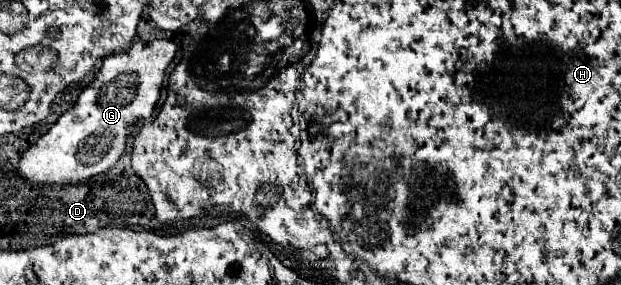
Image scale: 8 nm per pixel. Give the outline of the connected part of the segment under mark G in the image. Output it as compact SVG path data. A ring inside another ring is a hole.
M171 40L135 42L127 52L103 60L91 84L83 88L77 102L29 150L23 152L17 174L31 184L77 184L107 172L125 152L127 138L139 122L153 116L159 100L163 74L177 46Z

